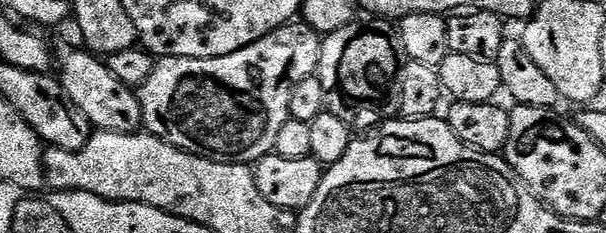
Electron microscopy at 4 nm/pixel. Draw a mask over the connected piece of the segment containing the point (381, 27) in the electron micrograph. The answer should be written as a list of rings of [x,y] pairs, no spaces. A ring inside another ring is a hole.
[[[377,18],[364,22],[368,23],[357,21],[338,29],[338,33],[325,35],[320,44],[318,74],[324,90],[324,109],[350,125],[363,111],[378,106],[384,95],[386,99],[402,62],[393,24]]]

